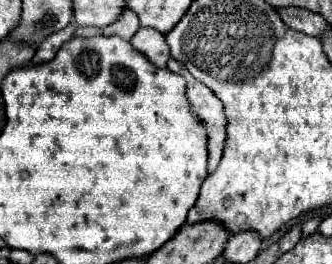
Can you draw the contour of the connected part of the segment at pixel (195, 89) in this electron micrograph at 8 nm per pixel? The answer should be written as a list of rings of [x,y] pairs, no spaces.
[[[169,60],[167,68],[171,72],[179,72],[187,80],[187,98],[191,102],[191,110],[205,122],[209,132],[209,172],[217,168],[223,148],[225,148],[225,112],[219,98],[201,82],[197,82],[185,66],[177,60]]]

